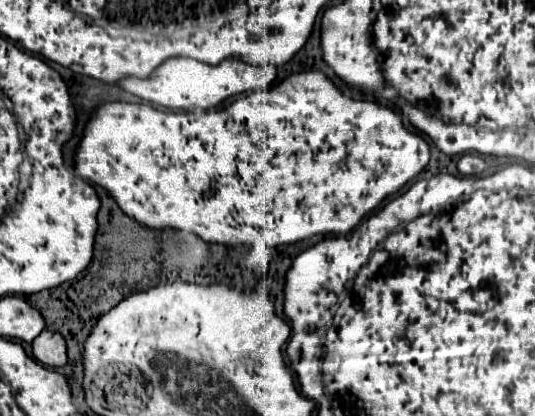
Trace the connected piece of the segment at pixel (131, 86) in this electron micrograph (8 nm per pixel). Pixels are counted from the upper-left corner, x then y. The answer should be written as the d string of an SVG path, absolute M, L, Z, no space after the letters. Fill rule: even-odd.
M173 57L169 61L163 61L163 65L157 67L157 73L153 73L153 77L145 79L125 77L119 81L119 87L149 103L193 111L193 109L211 109L225 101L227 97L243 91L269 89L276 80L276 75L275 65L265 65L265 69L245 65L245 61L223 61L223 65L203 65L201 61L193 61L191 57Z

